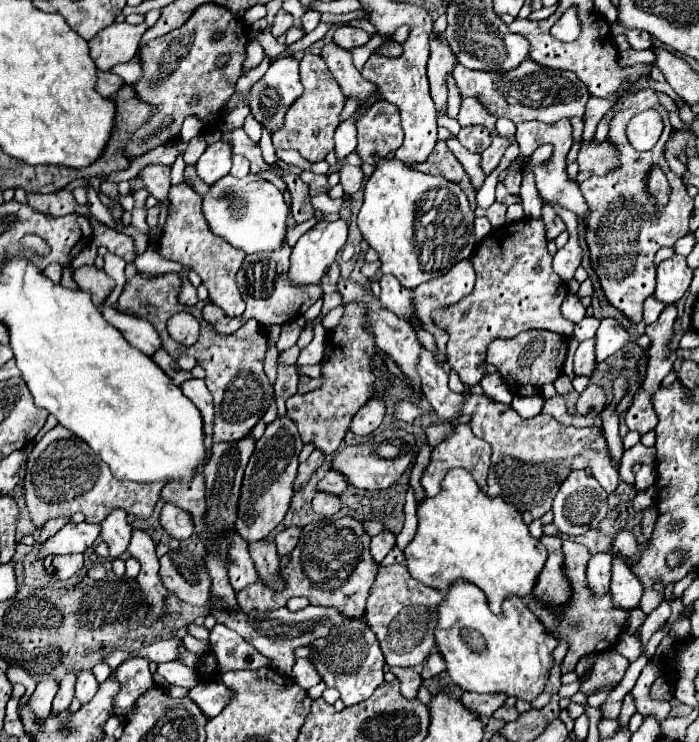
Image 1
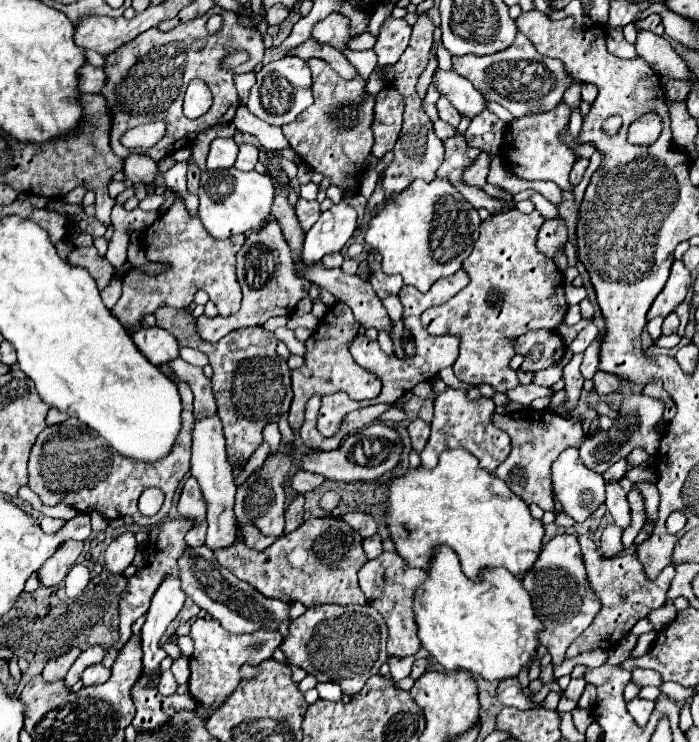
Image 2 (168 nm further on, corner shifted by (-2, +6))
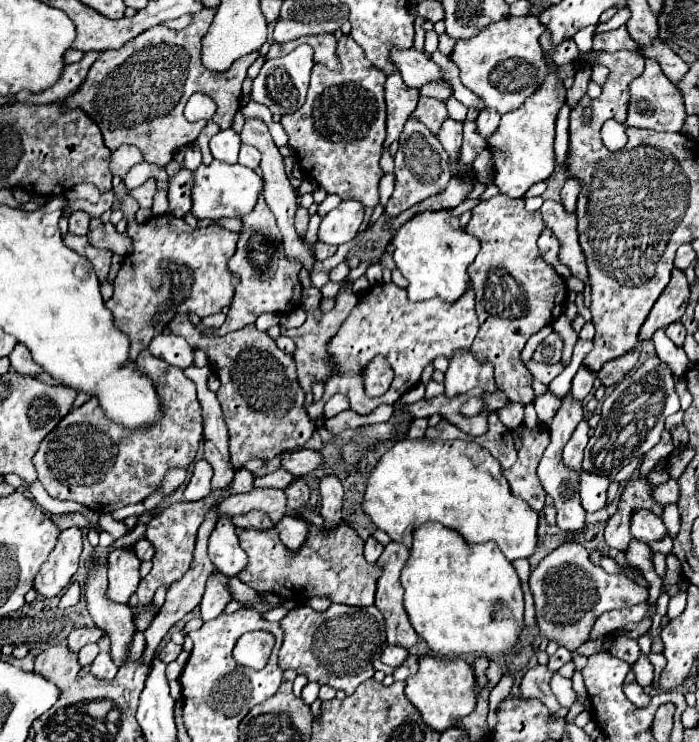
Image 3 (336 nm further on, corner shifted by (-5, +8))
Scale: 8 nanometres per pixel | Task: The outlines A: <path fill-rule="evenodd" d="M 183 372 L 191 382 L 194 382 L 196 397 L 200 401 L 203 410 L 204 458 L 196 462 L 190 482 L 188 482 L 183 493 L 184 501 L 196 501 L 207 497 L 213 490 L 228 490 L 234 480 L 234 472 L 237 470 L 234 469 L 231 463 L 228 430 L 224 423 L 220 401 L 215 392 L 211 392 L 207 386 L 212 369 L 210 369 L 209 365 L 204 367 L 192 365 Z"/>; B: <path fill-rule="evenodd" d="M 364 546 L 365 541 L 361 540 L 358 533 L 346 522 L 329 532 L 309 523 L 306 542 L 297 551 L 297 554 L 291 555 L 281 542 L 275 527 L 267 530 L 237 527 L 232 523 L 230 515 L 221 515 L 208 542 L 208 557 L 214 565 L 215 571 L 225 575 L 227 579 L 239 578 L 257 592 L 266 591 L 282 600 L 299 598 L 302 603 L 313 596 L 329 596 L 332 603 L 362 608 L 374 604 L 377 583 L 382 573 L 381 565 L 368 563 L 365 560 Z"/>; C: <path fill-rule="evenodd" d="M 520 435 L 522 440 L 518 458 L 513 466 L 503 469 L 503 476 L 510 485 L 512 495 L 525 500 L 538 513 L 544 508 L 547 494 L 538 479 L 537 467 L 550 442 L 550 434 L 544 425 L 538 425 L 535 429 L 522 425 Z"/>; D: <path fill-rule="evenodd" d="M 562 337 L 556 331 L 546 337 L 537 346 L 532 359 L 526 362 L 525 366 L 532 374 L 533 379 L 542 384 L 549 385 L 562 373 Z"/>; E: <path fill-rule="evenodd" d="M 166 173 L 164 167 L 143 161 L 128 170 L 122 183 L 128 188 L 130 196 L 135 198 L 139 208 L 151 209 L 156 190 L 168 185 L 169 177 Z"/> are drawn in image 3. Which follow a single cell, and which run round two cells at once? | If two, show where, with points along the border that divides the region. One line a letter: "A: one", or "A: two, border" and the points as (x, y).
A: two, border (204, 458), (213, 472), (210, 481), (211, 490)
B: two, border (236, 526), (235, 534), (248, 560), (247, 566), (238, 575), (239, 577)
C: one
D: two, border (532, 359), (545, 363), (560, 363)
E: two, border (160, 186), (151, 178), (129, 191)

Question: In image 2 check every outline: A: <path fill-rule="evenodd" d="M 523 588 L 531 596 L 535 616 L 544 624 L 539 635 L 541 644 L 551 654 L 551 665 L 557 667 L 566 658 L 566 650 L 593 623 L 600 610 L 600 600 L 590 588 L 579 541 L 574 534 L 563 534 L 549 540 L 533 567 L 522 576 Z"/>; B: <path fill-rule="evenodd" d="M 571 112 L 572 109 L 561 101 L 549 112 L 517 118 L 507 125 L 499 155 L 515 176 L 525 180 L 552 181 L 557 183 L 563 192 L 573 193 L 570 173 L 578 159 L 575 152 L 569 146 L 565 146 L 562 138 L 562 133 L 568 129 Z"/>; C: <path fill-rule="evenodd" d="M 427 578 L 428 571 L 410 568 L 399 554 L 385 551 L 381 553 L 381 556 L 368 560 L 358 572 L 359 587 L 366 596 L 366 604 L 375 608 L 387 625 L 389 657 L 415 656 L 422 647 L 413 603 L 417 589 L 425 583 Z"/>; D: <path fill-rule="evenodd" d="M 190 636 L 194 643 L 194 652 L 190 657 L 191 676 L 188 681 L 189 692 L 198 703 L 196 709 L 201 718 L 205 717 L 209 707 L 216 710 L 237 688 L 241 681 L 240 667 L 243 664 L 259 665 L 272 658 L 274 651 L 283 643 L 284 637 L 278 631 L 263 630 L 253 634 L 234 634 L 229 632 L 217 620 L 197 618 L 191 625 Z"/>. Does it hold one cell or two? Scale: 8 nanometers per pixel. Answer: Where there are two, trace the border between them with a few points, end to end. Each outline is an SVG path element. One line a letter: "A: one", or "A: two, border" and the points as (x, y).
A: one
B: one
C: one
D: one

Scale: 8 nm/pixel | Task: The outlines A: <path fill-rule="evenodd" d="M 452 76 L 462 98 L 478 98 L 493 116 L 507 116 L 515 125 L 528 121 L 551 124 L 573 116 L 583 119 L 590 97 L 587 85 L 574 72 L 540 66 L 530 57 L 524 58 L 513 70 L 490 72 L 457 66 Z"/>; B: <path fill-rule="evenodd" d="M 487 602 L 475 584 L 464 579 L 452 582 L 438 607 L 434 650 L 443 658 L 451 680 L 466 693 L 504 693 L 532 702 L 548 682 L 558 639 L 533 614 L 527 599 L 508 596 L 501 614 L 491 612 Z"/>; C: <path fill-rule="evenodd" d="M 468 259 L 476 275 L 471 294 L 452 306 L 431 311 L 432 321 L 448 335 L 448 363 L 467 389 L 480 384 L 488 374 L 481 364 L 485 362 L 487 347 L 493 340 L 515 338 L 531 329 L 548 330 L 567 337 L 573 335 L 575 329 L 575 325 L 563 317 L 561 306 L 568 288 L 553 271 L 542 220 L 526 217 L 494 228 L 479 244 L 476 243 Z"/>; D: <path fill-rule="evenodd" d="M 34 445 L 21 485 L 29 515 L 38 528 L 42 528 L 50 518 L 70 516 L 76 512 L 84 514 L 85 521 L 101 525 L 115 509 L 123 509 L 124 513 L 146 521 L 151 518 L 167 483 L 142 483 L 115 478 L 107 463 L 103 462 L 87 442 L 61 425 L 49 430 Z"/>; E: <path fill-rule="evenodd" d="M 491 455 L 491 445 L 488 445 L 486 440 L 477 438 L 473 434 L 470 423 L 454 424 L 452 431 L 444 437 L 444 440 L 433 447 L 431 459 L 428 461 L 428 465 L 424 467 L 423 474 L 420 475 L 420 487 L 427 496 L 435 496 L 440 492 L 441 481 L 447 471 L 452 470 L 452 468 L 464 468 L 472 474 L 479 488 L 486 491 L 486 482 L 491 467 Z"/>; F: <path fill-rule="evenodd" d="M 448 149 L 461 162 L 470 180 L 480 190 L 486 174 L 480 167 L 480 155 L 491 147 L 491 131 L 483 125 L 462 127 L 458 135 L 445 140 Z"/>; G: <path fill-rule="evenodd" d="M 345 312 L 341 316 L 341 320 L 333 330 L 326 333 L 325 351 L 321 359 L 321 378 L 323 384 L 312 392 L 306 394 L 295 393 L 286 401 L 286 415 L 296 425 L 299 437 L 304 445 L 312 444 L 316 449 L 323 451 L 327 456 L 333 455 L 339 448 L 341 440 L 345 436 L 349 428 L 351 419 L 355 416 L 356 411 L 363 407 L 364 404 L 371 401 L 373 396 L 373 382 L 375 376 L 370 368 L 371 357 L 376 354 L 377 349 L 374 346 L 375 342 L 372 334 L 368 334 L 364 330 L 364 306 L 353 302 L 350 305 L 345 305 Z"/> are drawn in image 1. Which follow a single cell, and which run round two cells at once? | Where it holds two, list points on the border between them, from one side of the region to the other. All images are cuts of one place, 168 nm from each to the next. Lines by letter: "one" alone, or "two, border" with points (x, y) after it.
A: one
B: one
C: one
D: one
E: one
F: two, border (456, 136), (467, 149), (480, 154)
G: one

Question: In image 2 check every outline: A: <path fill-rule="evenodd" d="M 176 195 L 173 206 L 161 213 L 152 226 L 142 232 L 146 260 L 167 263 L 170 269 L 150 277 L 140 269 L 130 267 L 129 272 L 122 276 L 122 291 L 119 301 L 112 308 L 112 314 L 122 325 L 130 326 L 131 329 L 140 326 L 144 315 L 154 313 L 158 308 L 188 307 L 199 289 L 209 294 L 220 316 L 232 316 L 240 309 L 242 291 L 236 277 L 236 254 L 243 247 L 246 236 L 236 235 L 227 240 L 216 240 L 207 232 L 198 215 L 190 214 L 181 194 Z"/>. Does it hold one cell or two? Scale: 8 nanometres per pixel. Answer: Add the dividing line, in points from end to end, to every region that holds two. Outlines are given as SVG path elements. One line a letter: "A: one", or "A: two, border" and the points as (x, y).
A: one

